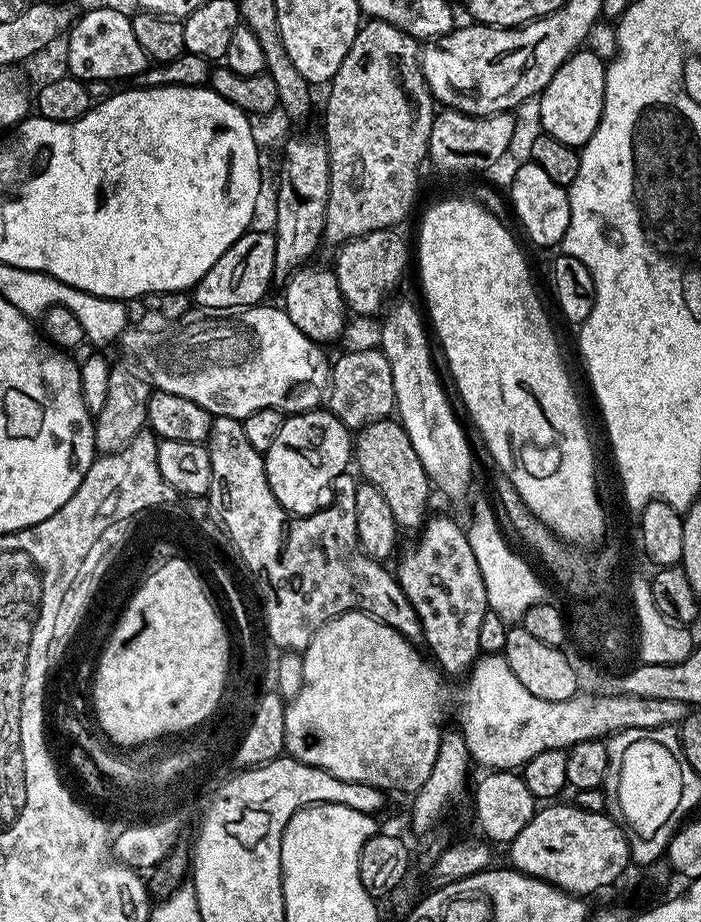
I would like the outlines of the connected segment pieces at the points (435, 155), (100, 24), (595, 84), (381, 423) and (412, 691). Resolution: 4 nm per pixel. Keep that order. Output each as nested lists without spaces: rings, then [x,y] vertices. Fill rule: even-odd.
[[[445,107],[432,118],[427,159],[440,172],[456,176],[459,172],[484,172],[492,168],[508,152],[516,136],[516,120],[512,112],[496,112],[493,116],[467,116],[457,108]]]
[[[92,8],[84,17],[77,19],[67,33],[67,71],[77,80],[127,81],[149,67],[148,56],[142,50],[134,34],[132,16],[116,8]]]
[[[577,50],[569,56],[550,78],[550,82],[538,97],[540,103],[540,124],[545,133],[558,142],[566,142],[579,149],[598,130],[598,122],[604,113],[605,61],[600,61],[592,52]]]
[[[399,419],[375,420],[359,429],[354,436],[354,464],[355,467],[360,467],[359,475],[361,477],[364,475],[363,479],[381,492],[382,498],[386,498],[386,503],[394,514],[397,529],[419,530],[424,527],[424,521],[430,512],[428,509],[430,481]]]
[[[344,612],[327,620],[302,653],[304,685],[284,710],[284,746],[292,759],[325,768],[343,780],[373,784],[388,794],[418,791],[426,778],[430,778],[434,758],[438,758],[438,746],[446,735],[444,699],[448,696],[448,688],[439,667],[416,648],[419,647],[398,634],[396,628],[367,612]]]

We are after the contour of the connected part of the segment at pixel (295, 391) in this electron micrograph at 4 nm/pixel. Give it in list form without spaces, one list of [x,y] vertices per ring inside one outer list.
[[[261,302],[251,308],[238,308],[220,315],[212,310],[190,310],[169,328],[172,328],[169,332],[153,340],[144,340],[140,332],[129,331],[126,336],[129,346],[140,351],[143,375],[157,392],[179,394],[182,398],[190,398],[190,402],[198,402],[198,406],[211,412],[213,417],[229,416],[238,421],[254,414],[254,410],[267,408],[285,414],[310,412],[321,407],[325,399],[330,383],[329,357],[324,357],[325,349],[321,345],[306,338],[306,334],[290,322],[283,307],[271,308],[268,302]]]

